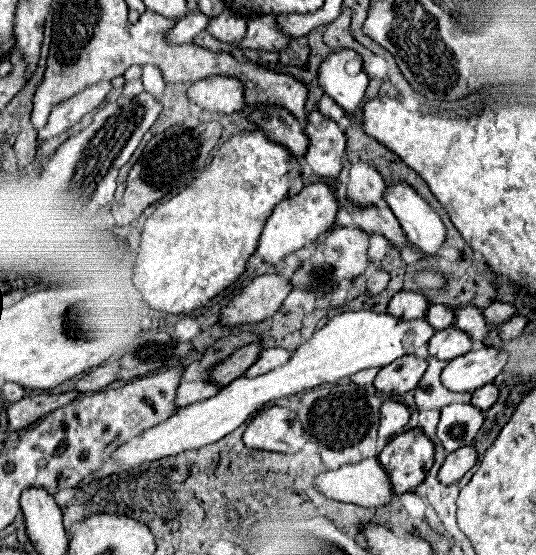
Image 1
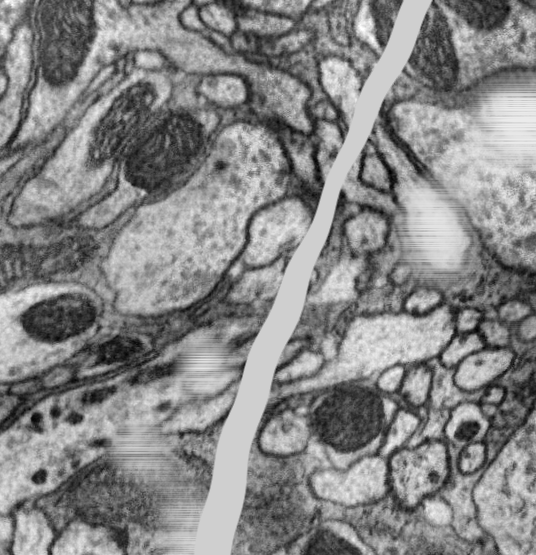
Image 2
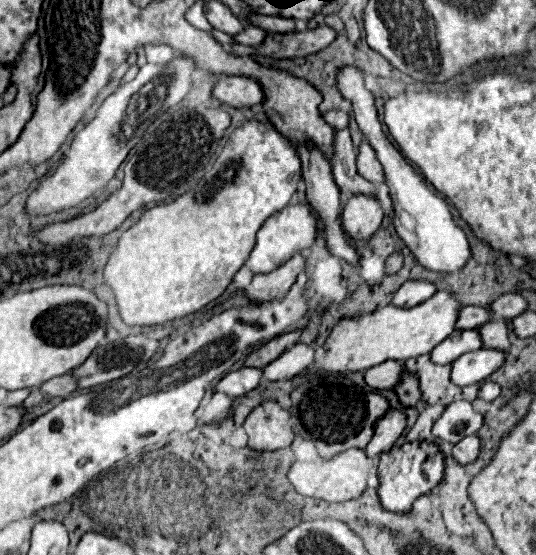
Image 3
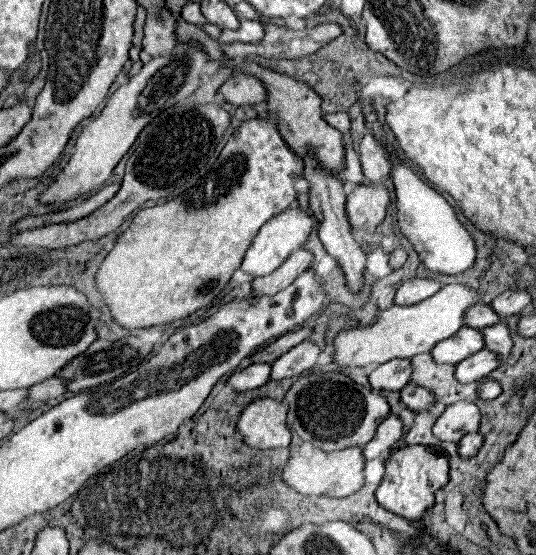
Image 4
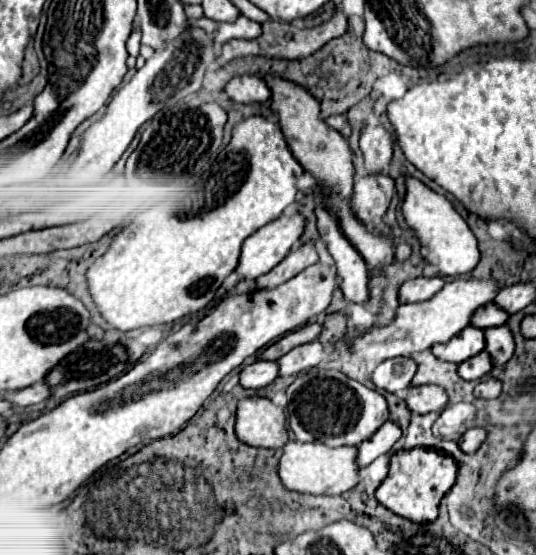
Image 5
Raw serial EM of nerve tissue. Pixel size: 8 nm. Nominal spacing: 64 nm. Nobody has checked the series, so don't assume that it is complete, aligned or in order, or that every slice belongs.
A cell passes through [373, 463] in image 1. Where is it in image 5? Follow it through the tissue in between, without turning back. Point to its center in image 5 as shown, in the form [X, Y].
[307, 468]

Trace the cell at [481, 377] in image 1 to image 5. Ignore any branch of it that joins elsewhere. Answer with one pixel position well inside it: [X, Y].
[479, 366]

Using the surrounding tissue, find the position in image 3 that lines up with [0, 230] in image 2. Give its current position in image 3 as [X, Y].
[8, 233]

